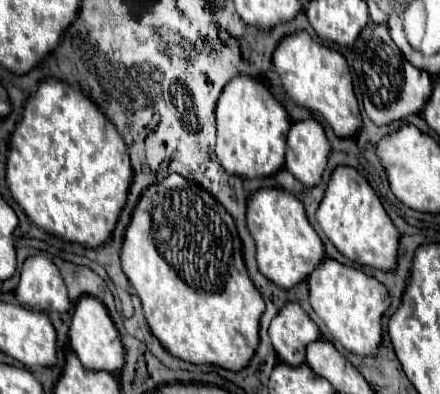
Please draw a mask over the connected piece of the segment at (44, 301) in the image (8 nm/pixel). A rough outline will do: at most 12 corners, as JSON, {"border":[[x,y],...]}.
{"border":[[28,257],[16,299],[42,311],[72,307],[56,265]]}

